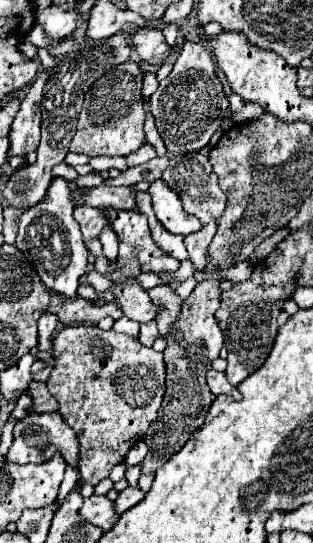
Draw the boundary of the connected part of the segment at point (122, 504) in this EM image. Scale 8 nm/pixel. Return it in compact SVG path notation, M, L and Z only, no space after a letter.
M127 487L127 489L125 489L125 491L121 491L121 493L119 493L119 497L115 499L115 509L117 509L117 513L119 513L119 515L121 515L121 513L125 513L129 507L137 505L143 497L145 497L145 495L141 493L141 489L139 489L139 487Z

